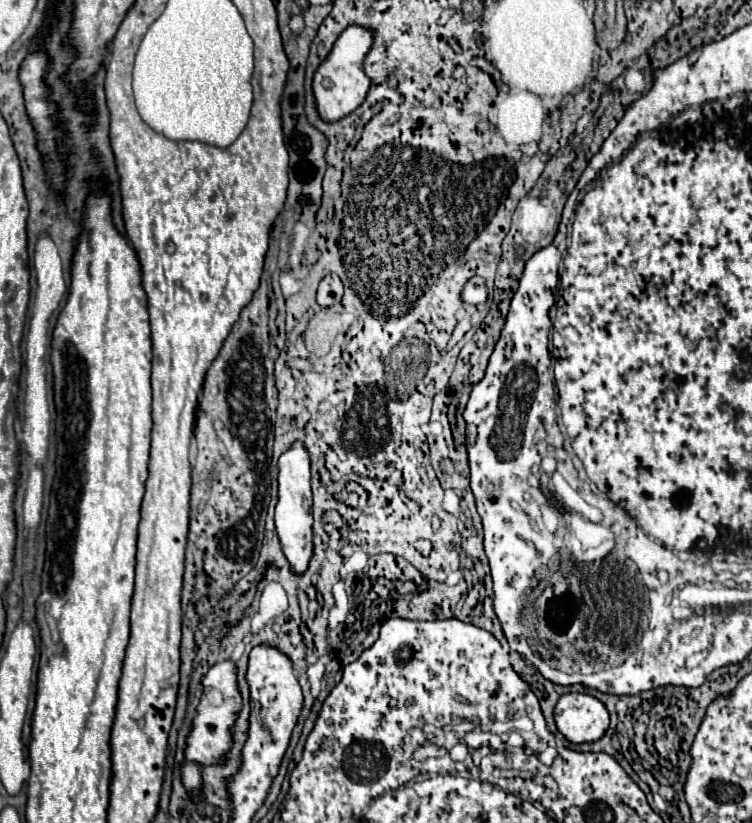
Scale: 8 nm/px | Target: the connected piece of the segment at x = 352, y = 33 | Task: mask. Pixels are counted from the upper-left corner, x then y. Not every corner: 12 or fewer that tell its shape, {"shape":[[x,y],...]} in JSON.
{"shape":[[350,25],[314,73],[324,121],[358,109],[370,89],[374,31]]}

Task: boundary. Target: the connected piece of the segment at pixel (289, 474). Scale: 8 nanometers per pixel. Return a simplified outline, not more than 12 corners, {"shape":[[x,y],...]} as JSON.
{"shape":[[278,459],[276,531],[296,575],[314,555],[310,459]]}

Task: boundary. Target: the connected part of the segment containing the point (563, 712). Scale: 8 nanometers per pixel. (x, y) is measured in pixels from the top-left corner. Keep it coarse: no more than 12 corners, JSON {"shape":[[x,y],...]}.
{"shape":[[568,693],[554,709],[570,743],[604,737],[610,717],[590,695]]}

